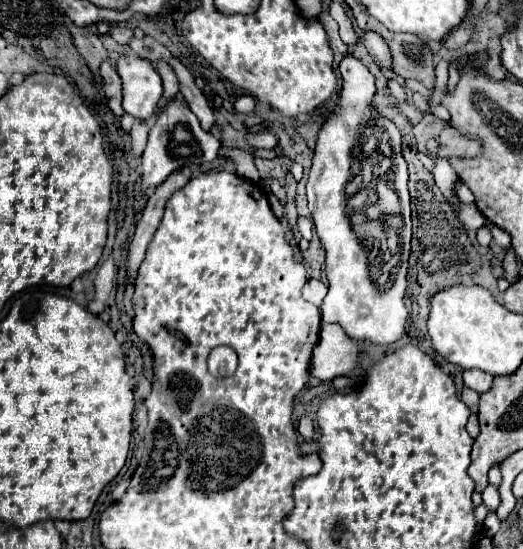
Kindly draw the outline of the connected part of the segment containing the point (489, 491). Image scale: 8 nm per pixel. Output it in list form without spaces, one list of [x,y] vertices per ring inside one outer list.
[[[488,486],[484,492],[482,492],[482,502],[486,504],[488,510],[496,510],[498,504],[500,504],[500,496],[498,496],[498,488],[496,486]]]

